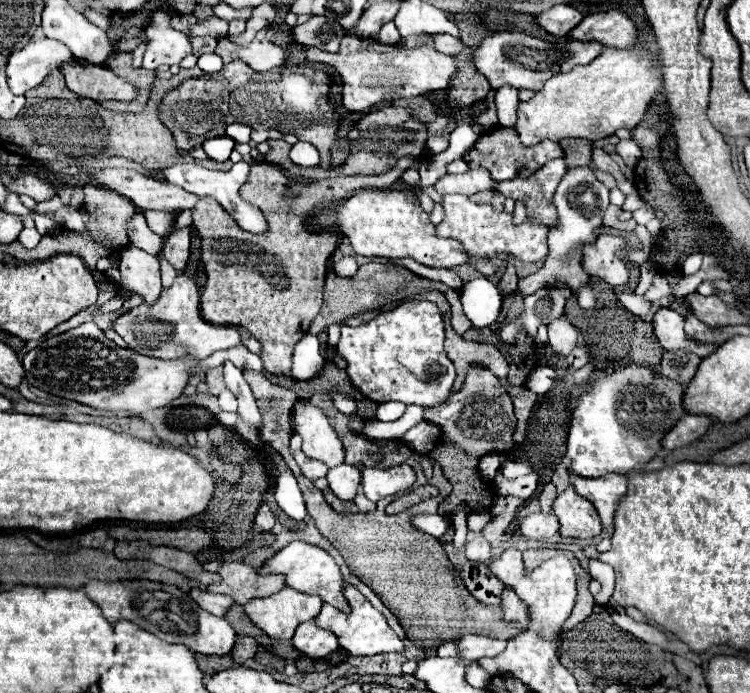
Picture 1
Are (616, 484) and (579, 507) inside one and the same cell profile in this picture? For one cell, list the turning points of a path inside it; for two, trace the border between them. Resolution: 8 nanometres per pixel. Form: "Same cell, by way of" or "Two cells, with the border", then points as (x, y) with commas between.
Two cells, with the border (570, 485), (577, 491), (577, 494), (584, 496), (589, 502), (593, 503), (593, 506), (595, 506), (599, 513), (602, 527)

